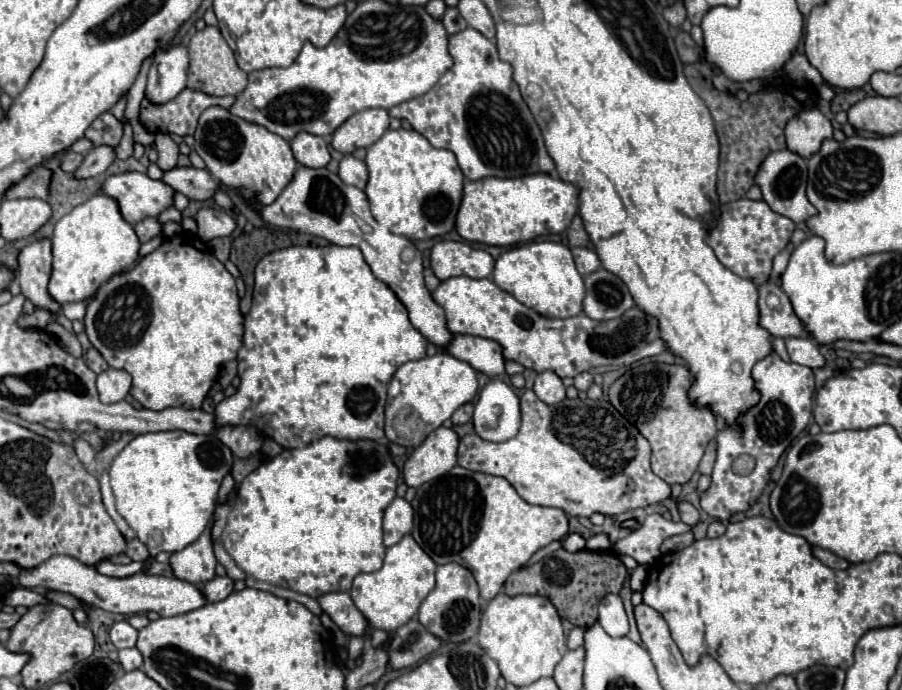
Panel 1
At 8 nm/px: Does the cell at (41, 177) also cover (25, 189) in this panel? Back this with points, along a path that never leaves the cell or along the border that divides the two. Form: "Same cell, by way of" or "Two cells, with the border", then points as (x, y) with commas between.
Same cell, by way of (32, 182)

